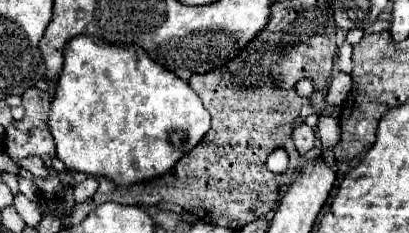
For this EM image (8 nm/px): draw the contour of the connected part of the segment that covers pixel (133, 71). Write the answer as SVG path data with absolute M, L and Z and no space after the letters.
M84 34L72 38L64 48L64 66L50 104L48 126L56 142L56 156L70 172L114 178L116 184L126 186L162 176L172 168L210 130L210 114L188 82L154 62L140 46L100 44Z

